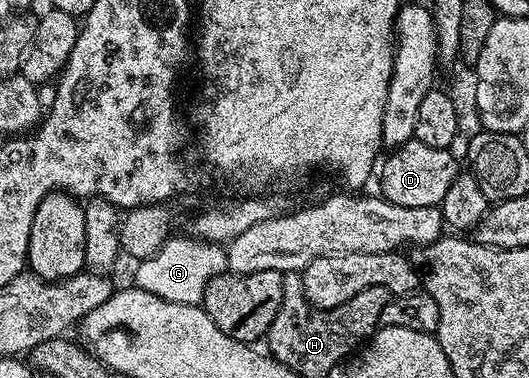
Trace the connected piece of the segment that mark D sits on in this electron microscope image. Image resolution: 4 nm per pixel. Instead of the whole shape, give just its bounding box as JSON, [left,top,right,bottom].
[381,140,461,208]

